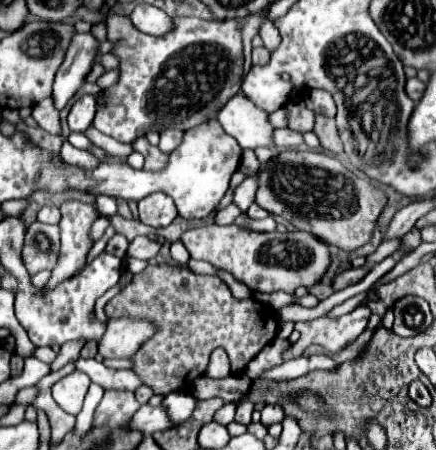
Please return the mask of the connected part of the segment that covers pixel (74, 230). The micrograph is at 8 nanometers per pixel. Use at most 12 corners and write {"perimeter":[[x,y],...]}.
{"perimeter":[[61,205],[61,257],[45,289],[73,277],[91,249],[97,211]]}

